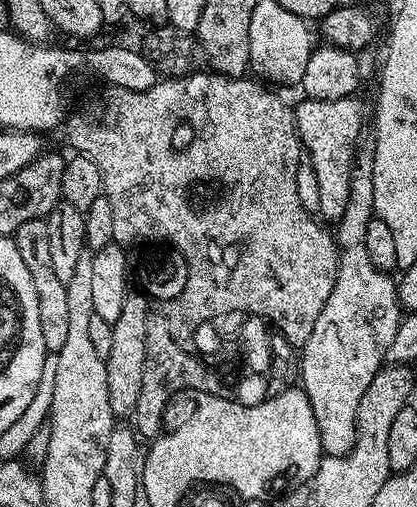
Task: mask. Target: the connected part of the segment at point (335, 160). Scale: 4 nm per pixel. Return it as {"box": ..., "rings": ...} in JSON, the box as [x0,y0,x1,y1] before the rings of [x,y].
{"box":[293,96,365,224],"rings":[[[357,96],[343,100],[305,98],[293,106],[297,134],[301,137],[308,165],[309,162],[313,165],[313,178],[317,181],[316,213],[329,224],[336,223],[343,216],[343,208],[347,208],[347,196],[351,196],[353,160],[357,157],[357,141],[365,126],[365,106],[359,99]]]}

